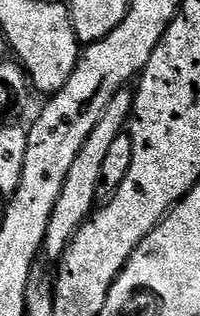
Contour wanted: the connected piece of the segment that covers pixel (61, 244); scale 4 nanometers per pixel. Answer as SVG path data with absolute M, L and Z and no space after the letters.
M124 90L116 94L113 102L105 106L105 114L101 114L101 122L85 138L85 146L77 150L77 159L73 162L73 167L69 169L69 175L65 178L65 187L61 190L61 198L57 198L57 206L53 206L53 218L49 218L49 230L45 234L42 255L48 256L52 262L62 260L65 250L69 246L71 239L77 234L81 225L86 224L91 218L92 212L96 211L97 203L100 199L99 183L101 182L101 169L105 166L105 157L113 147L113 141L124 135L128 127L133 111L133 96L130 91Z

